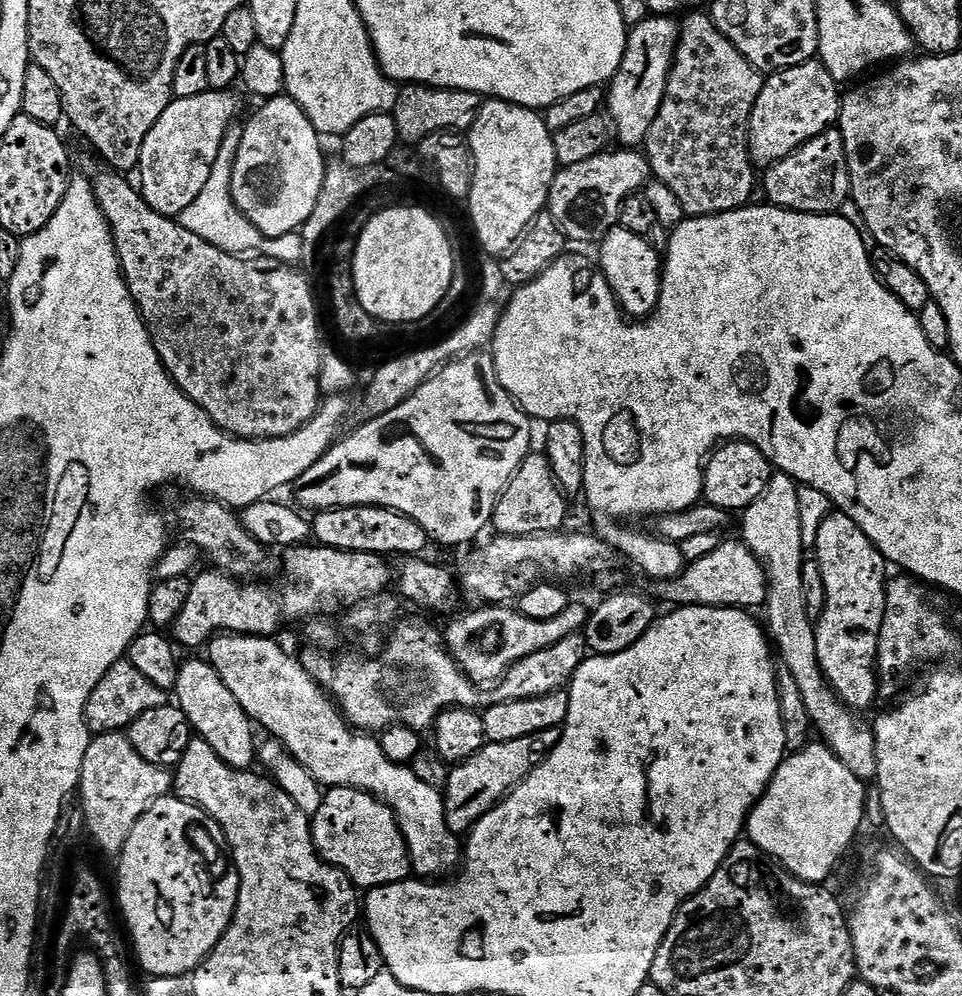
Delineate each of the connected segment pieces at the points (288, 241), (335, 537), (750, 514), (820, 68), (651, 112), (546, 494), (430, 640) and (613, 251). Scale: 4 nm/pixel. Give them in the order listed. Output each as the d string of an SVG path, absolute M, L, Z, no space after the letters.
M221 153L214 170L210 174L210 182L206 182L204 195L194 198L190 206L178 217L178 223L190 234L198 234L198 238L206 238L210 246L218 246L218 250L226 250L235 256L265 256L283 264L299 265L304 260L304 237L299 231L285 236L264 236L258 226L254 226L238 210L232 201L232 175L234 174L234 158L231 153Z
M354 506L353 508L325 508L315 513L316 521L310 524L310 532L317 545L342 550L343 552L365 552L385 558L407 558L420 556L423 548L430 544L430 537L418 522L409 516L395 512L392 508Z
M773 471L770 482L766 486L766 490L762 494L762 498L758 498L758 502L754 502L748 508L745 508L742 513L742 519L744 519L744 536L742 535L742 542L747 546L752 553L760 560L760 563L764 565L764 572L768 575L768 602L766 605L766 613L768 612L768 624L766 620L766 631L770 637L771 643L774 645L775 651L778 653L779 663L786 670L790 670L790 674L794 674L794 678L798 681L798 690L802 690L802 702L806 702L806 710L810 714L812 719L813 729L818 733L820 732L819 739L823 743L827 744L828 748L834 755L853 773L859 780L865 782L875 781L876 771L878 770L878 754L876 753L876 733L871 727L868 728L859 720L857 713L853 709L849 708L847 704L840 701L839 694L828 685L828 679L824 677L824 671L822 666L818 662L818 642L816 641L816 625L810 618L810 614L806 610L806 594L802 590L802 570L804 569L804 561L806 559L806 550L802 546L802 521L801 515L798 511L798 485L795 480L789 478L785 472Z
M816 58L771 73L764 81L762 94L758 94L758 102L754 102L748 123L748 149L752 163L767 170L833 127L840 119L840 88L841 85L828 73L826 66Z
M652 14L646 22L635 25L629 31L628 45L624 51L624 57L620 68L610 81L610 87L606 92L606 112L612 117L612 127L617 141L620 140L625 149L636 150L644 143L644 139L650 134L650 126L654 126L654 118L658 118L658 110L664 101L668 79L672 63L676 57L676 47L680 41L680 24L671 15Z
M529 451L512 475L512 481L502 490L492 515L491 527L501 536L541 536L561 531L568 520L569 497L558 486L552 464L543 451Z
M412 620L404 624L388 640L381 656L371 660L368 656L355 656L348 652L345 656L332 657L333 653L311 646L305 647L304 653L299 653L300 664L320 684L320 687L336 701L353 729L369 734L379 734L393 724L401 724L413 728L415 732L423 733L424 728L431 729L438 717L449 708L479 709L481 689L456 664L456 659L449 652L445 637L436 628L428 624L419 624Z
M617 226L600 241L598 251L598 271L604 275L614 298L620 303L620 311L625 317L636 322L651 316L652 311L658 306L662 290L662 256L661 253L656 253L659 252L657 245Z

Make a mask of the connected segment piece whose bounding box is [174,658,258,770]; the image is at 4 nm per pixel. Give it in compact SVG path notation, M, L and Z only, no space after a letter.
M185 659L181 663L174 696L178 707L186 714L193 733L199 739L210 742L210 750L214 750L214 754L218 754L222 762L226 762L232 768L245 770L251 769L257 763L258 739L256 740L255 734L252 733L254 722L248 717L246 710L238 706L238 698L230 694L226 682L222 682L222 678L207 659Z

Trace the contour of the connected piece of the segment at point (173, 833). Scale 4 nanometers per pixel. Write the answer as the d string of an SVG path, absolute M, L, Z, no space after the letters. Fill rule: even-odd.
M175 794L163 796L154 802L154 806L150 806L150 810L146 810L146 814L142 814L142 818L138 818L134 830L130 830L130 838L126 838L126 846L119 854L118 863L120 873L116 876L114 896L118 901L119 915L122 920L124 915L128 923L128 932L132 935L130 944L138 964L140 959L149 977L187 977L195 973L226 934L232 915L236 913L240 889L240 875L232 862L228 839L218 822L214 822L214 818L210 818L210 814L206 814L197 804L181 800Z

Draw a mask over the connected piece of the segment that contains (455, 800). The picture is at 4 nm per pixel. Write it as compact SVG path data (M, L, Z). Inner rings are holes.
M551 728L550 730L538 730L538 734L526 734L526 738L514 738L514 742L488 742L485 743L482 750L478 750L478 754L474 754L474 758L466 758L466 762L455 765L449 771L448 784L442 790L444 805L446 806L446 822L450 826L450 830L457 834L471 832L473 826L491 808L501 804L550 755L554 750L554 746L558 746L560 734L560 728Z

